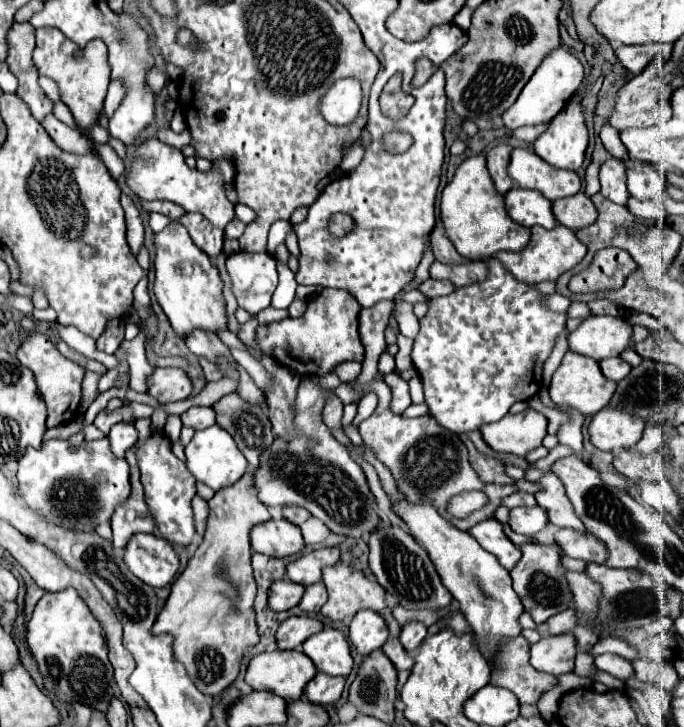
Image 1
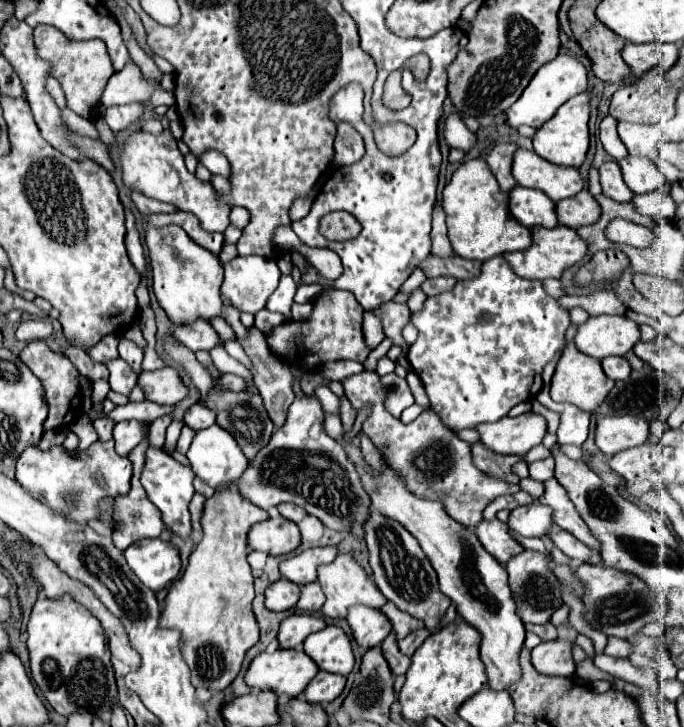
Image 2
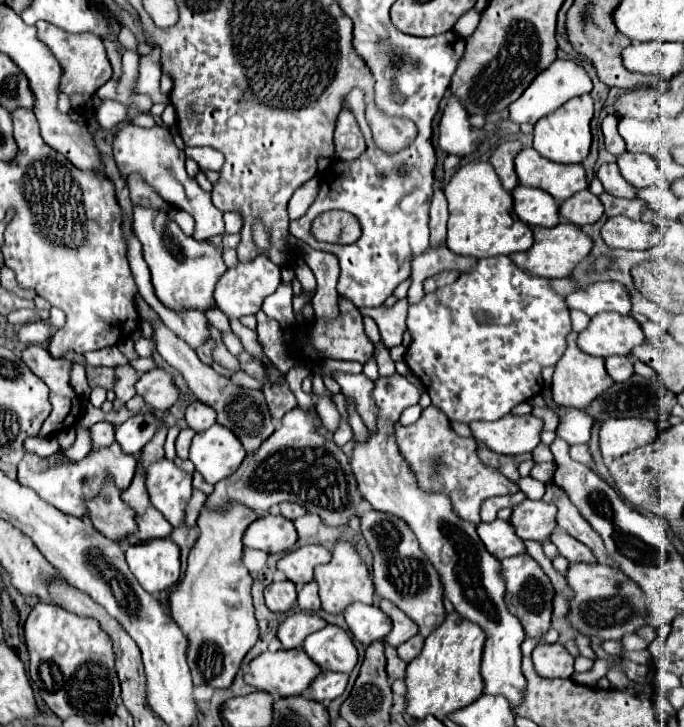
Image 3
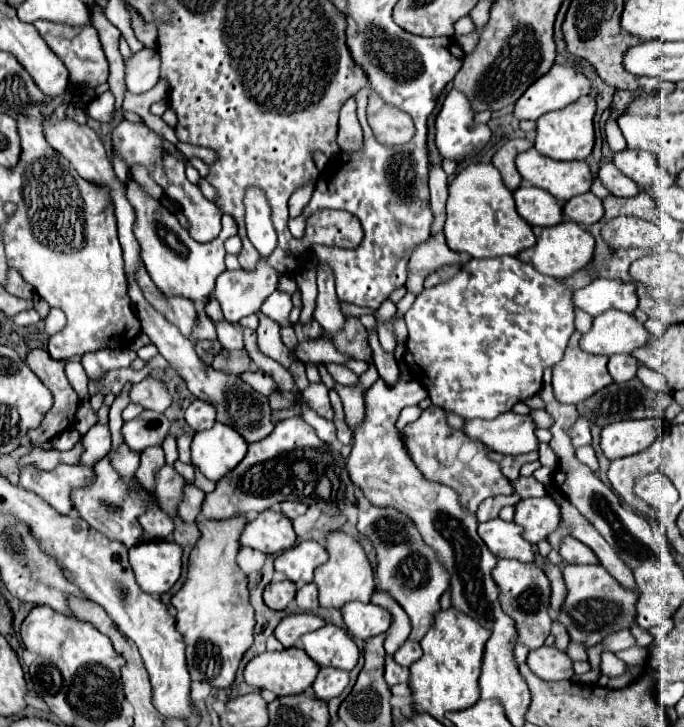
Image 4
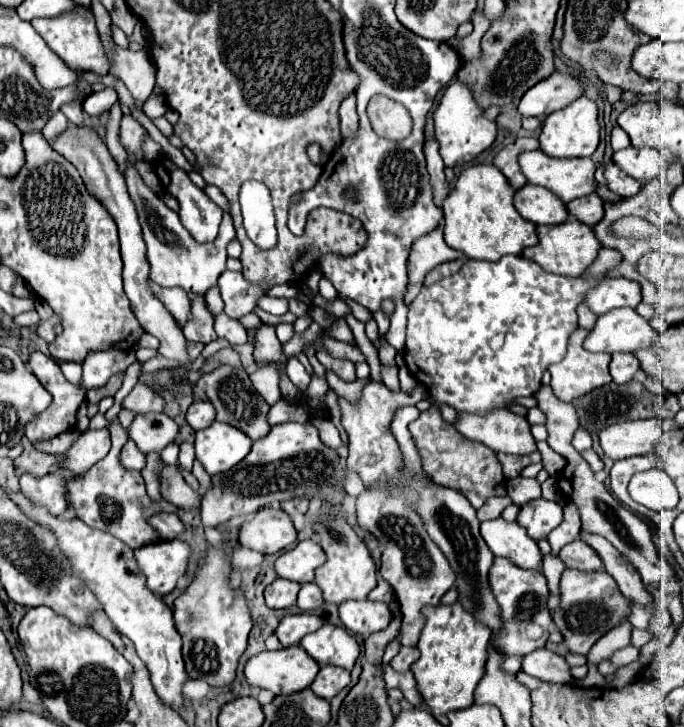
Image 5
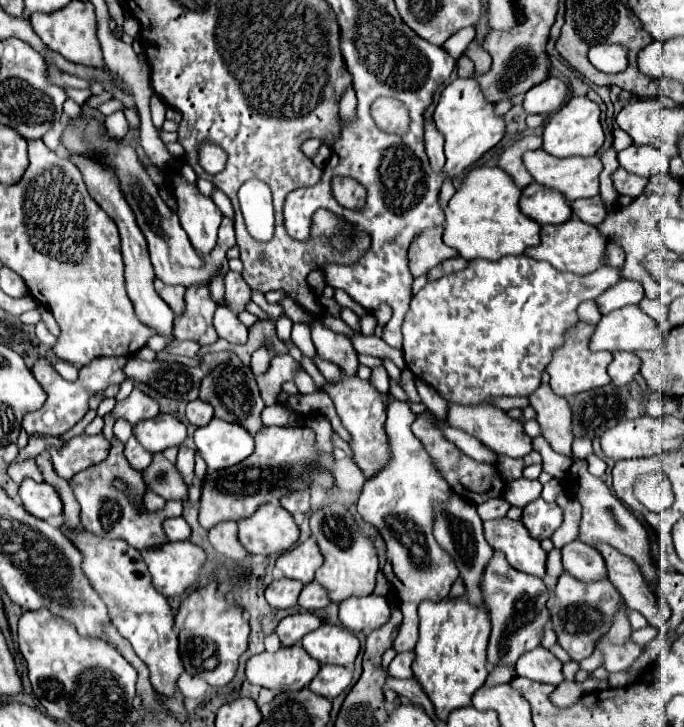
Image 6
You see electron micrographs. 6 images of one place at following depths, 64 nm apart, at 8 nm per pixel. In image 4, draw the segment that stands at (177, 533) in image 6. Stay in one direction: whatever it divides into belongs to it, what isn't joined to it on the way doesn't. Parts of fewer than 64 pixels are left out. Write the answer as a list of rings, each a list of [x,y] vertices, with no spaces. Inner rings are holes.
[[[148,502],[148,512],[140,516],[140,524],[144,528],[144,542],[146,540],[168,540],[174,532],[174,520],[168,518],[152,502]]]

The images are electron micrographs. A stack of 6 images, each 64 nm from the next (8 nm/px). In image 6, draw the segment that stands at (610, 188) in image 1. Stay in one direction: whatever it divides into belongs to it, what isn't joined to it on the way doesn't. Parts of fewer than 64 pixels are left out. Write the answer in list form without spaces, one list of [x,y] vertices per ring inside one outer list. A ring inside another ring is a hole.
[[[618,168],[616,172],[612,172],[612,182],[614,182],[614,188],[616,188],[618,194],[624,194],[624,196],[630,196],[630,198],[640,196],[640,192],[644,190],[644,186],[648,184],[646,178],[640,178],[636,174],[624,172],[622,168]]]

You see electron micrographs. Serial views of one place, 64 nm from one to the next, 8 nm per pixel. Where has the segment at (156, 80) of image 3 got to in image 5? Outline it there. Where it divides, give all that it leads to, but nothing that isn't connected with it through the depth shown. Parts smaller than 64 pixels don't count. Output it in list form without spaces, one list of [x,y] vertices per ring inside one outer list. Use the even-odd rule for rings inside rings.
[[[114,46],[114,54],[110,56],[110,74],[118,76],[130,94],[142,104],[154,84],[156,84],[156,66],[152,64],[152,56],[148,56],[148,50],[132,52],[130,49]]]

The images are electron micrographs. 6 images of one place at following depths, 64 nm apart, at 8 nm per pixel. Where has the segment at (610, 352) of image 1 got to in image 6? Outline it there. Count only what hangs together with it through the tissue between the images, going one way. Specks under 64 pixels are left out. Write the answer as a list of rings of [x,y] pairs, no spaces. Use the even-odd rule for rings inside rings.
[[[624,306],[604,314],[590,338],[592,352],[656,350],[662,344],[666,344],[662,330],[638,306]]]

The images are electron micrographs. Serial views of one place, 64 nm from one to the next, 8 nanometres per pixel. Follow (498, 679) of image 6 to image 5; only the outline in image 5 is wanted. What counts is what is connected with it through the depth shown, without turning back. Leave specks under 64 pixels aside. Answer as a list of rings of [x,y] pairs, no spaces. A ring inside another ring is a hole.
[[[520,655],[507,656],[502,664],[502,670],[508,674],[517,674],[521,669],[522,658]]]

